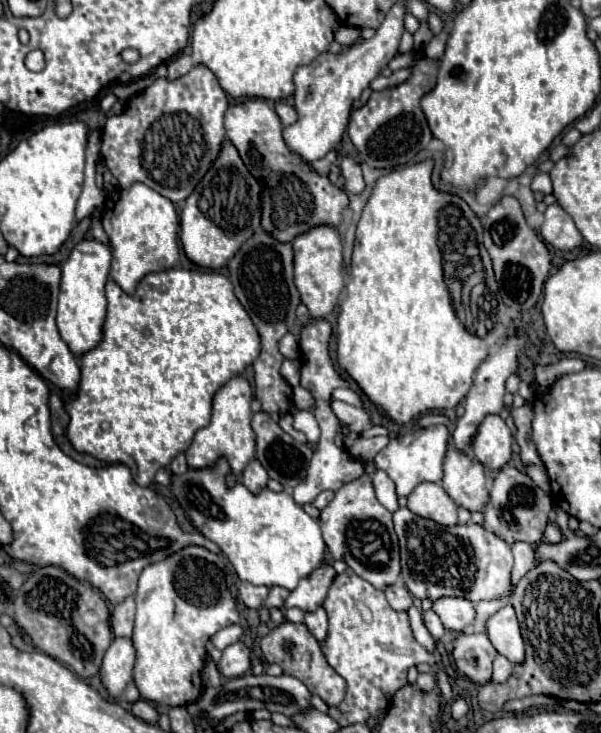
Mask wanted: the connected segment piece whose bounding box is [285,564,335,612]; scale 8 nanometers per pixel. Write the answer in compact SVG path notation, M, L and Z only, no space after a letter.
M329 564L317 568L309 578L303 578L299 586L289 594L285 608L299 608L303 612L313 612L325 602L325 594L335 578L335 570Z

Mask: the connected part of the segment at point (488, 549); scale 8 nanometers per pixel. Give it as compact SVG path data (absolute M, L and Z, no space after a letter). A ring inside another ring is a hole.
M399 508L393 514L393 522L395 522L395 532L399 536L399 548L401 548L401 576L405 580L405 586L415 598L419 600L429 598L431 602L435 602L437 598L445 598L445 596L459 596L471 602L481 602L481 600L503 598L513 590L511 546L503 542L499 536L495 536L493 532L485 530L483 526L477 524L441 526L433 520L415 516L409 508Z

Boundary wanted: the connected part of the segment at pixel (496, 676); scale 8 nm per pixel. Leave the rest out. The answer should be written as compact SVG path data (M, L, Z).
M497 656L495 662L493 662L493 676L491 676L491 682L499 682L499 684L503 684L503 682L509 680L511 672L513 672L513 664L511 664L507 658Z

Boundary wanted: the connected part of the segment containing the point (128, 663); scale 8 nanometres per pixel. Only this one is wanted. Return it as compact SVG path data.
M115 638L103 658L99 672L101 682L109 696L119 698L125 694L127 682L133 676L133 664L135 664L133 642L127 638Z

